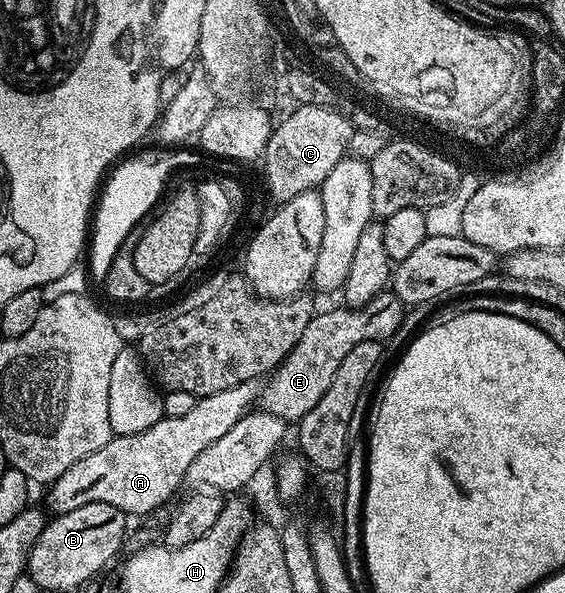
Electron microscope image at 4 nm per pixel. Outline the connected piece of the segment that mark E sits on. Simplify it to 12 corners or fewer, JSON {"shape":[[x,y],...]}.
{"shape":[[394,291],[316,312],[266,378],[262,412],[298,423],[362,341],[394,338]]}

